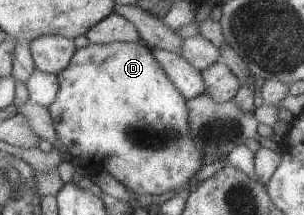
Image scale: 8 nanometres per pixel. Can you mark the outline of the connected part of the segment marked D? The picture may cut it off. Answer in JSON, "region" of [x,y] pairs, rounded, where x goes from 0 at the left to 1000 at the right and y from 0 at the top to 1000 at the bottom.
{"region":[[[461,191],[375,195],[362,205],[293,200],[276,223],[250,228],[224,307],[204,321],[181,358],[191,377],[191,428],[155,502],[164,553],[171,553],[178,619],[191,637],[191,656],[197,656],[197,674],[204,674],[204,698],[217,702],[234,735],[250,735],[293,814],[319,795],[349,800],[401,856],[414,884],[477,912],[530,907],[549,893],[572,893],[579,912],[612,912],[628,884],[651,870],[651,856],[645,865],[638,856],[641,814],[664,777],[661,744],[674,716],[664,693],[645,684],[645,665],[638,665],[645,647],[635,647],[632,609],[618,600],[618,507],[612,507],[609,470],[645,451],[645,442],[671,437],[671,377],[658,335],[628,312],[592,256],[539,228],[490,228]]]}

